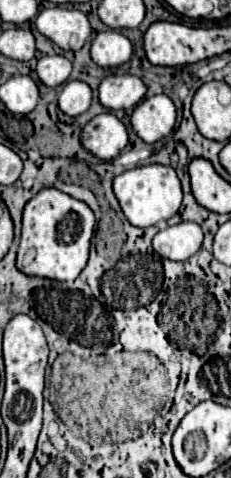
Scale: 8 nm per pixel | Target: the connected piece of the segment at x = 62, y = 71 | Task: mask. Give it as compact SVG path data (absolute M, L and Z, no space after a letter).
M51 54L51 56L43 56L37 62L37 76L49 88L61 86L69 78L69 74L71 74L71 62L65 56Z

